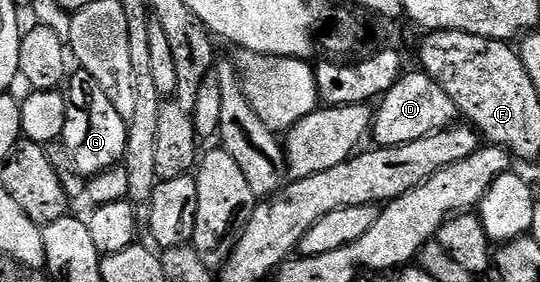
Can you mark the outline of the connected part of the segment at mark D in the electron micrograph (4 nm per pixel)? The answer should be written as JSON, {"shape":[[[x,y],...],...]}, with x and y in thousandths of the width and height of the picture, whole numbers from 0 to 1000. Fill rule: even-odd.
{"shape":[[[780,255],[746,259],[728,312],[706,337],[700,369],[700,390],[696,376],[689,404],[689,493],[694,521],[763,511],[763,496],[778,496],[824,461],[844,433],[844,394],[830,326],[822,326],[807,284]]]}

